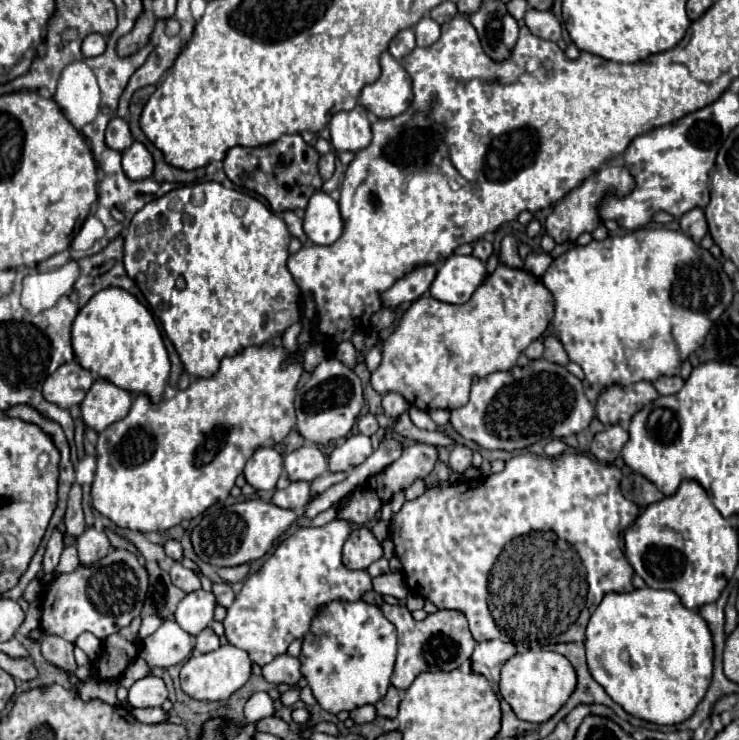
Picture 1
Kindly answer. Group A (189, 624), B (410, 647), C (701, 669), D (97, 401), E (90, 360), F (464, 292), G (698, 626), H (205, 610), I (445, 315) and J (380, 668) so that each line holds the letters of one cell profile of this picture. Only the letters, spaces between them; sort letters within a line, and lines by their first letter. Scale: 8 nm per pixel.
A H
B
C G
D
E
F
I
J

